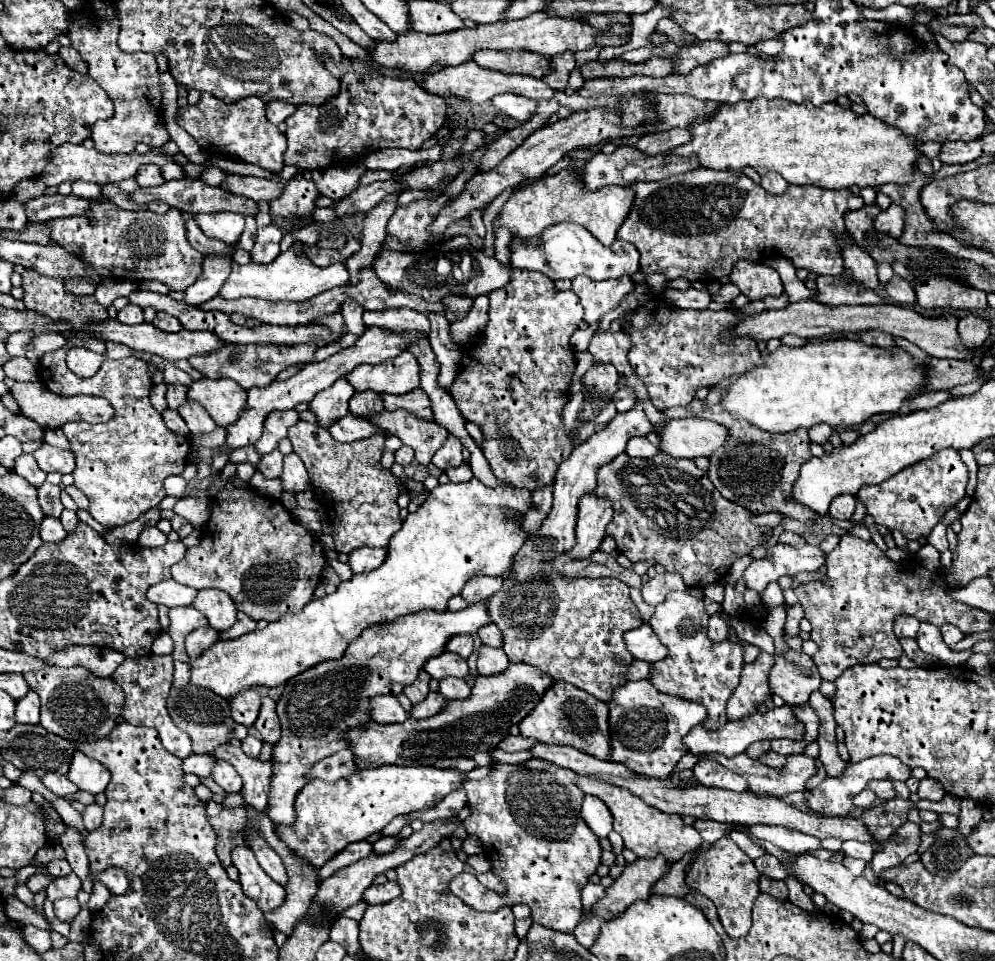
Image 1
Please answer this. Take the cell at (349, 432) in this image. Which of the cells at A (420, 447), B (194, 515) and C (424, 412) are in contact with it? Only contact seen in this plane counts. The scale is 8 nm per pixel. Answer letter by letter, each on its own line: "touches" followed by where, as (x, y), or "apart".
A: touches (379, 425)
B: apart
C: apart

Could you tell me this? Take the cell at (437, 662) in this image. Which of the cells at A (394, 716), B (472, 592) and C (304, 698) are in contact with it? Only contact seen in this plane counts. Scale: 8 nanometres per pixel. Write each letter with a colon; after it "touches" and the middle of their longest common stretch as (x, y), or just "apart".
A: apart
B: apart
C: touches (431, 657)

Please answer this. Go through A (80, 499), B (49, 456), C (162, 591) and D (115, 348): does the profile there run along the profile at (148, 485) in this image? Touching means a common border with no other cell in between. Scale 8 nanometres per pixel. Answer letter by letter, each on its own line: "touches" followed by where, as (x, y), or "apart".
A: touches (84, 495)
B: touches (74, 460)
C: apart
D: touches (120, 358)

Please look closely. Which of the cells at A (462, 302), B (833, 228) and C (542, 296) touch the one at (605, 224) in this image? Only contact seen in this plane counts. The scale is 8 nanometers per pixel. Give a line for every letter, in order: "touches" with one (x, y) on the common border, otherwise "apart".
A: apart
B: touches (628, 212)
C: apart

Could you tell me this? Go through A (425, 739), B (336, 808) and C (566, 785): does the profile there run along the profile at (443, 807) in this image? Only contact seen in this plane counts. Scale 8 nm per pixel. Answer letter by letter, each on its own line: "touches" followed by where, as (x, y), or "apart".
A: apart
B: touches (437, 801)
C: touches (466, 794)

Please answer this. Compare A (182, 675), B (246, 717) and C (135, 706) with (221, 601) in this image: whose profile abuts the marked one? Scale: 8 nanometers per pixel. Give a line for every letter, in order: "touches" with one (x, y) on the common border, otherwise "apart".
A: apart
B: apart
C: apart

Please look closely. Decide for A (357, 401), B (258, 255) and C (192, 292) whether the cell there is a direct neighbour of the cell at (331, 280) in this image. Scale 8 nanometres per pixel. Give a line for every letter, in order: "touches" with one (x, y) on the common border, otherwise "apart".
A: apart
B: touches (266, 263)
C: touches (225, 277)

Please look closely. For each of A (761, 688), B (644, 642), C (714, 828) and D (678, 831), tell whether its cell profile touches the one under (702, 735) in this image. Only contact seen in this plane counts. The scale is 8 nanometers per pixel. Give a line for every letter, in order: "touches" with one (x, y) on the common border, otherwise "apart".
A: touches (743, 718)
B: apart
C: apart
D: apart

